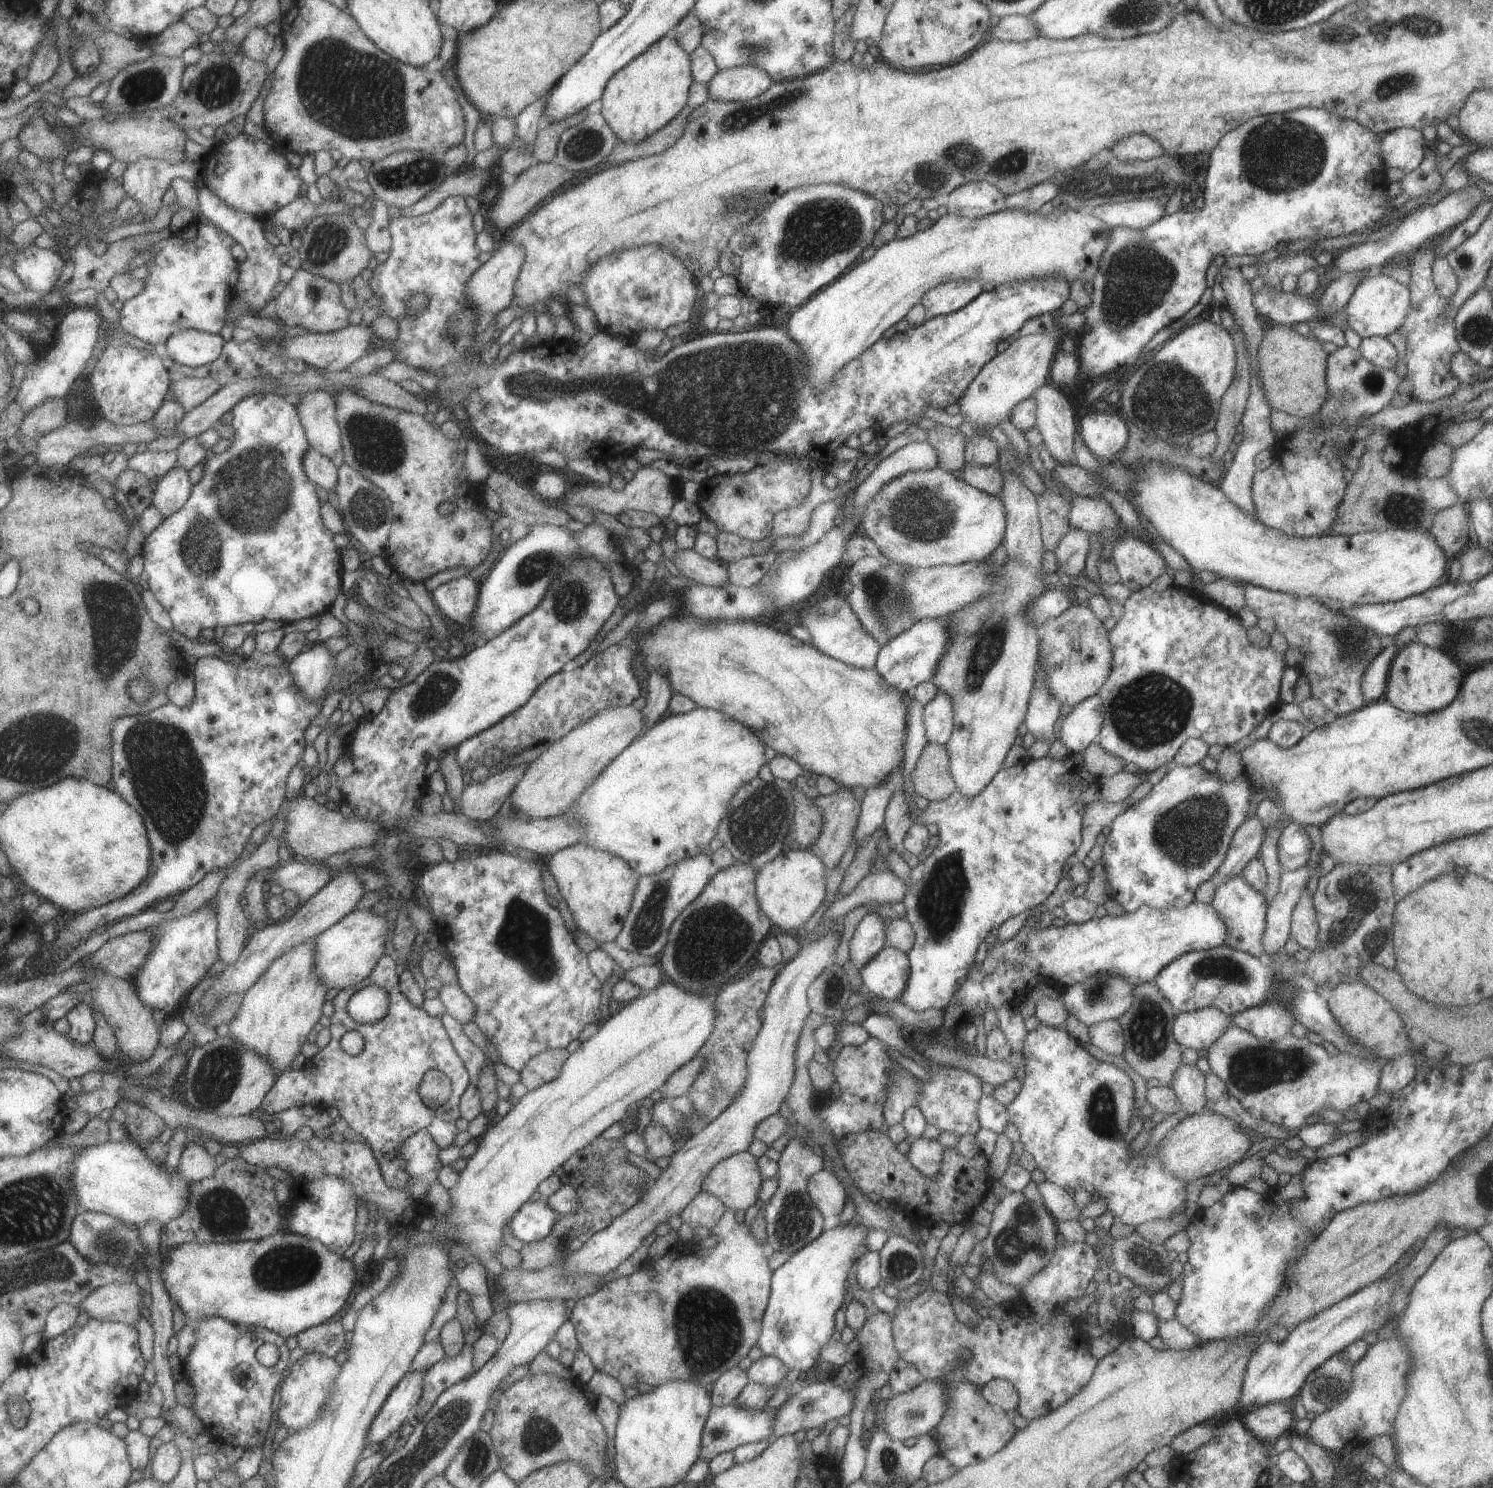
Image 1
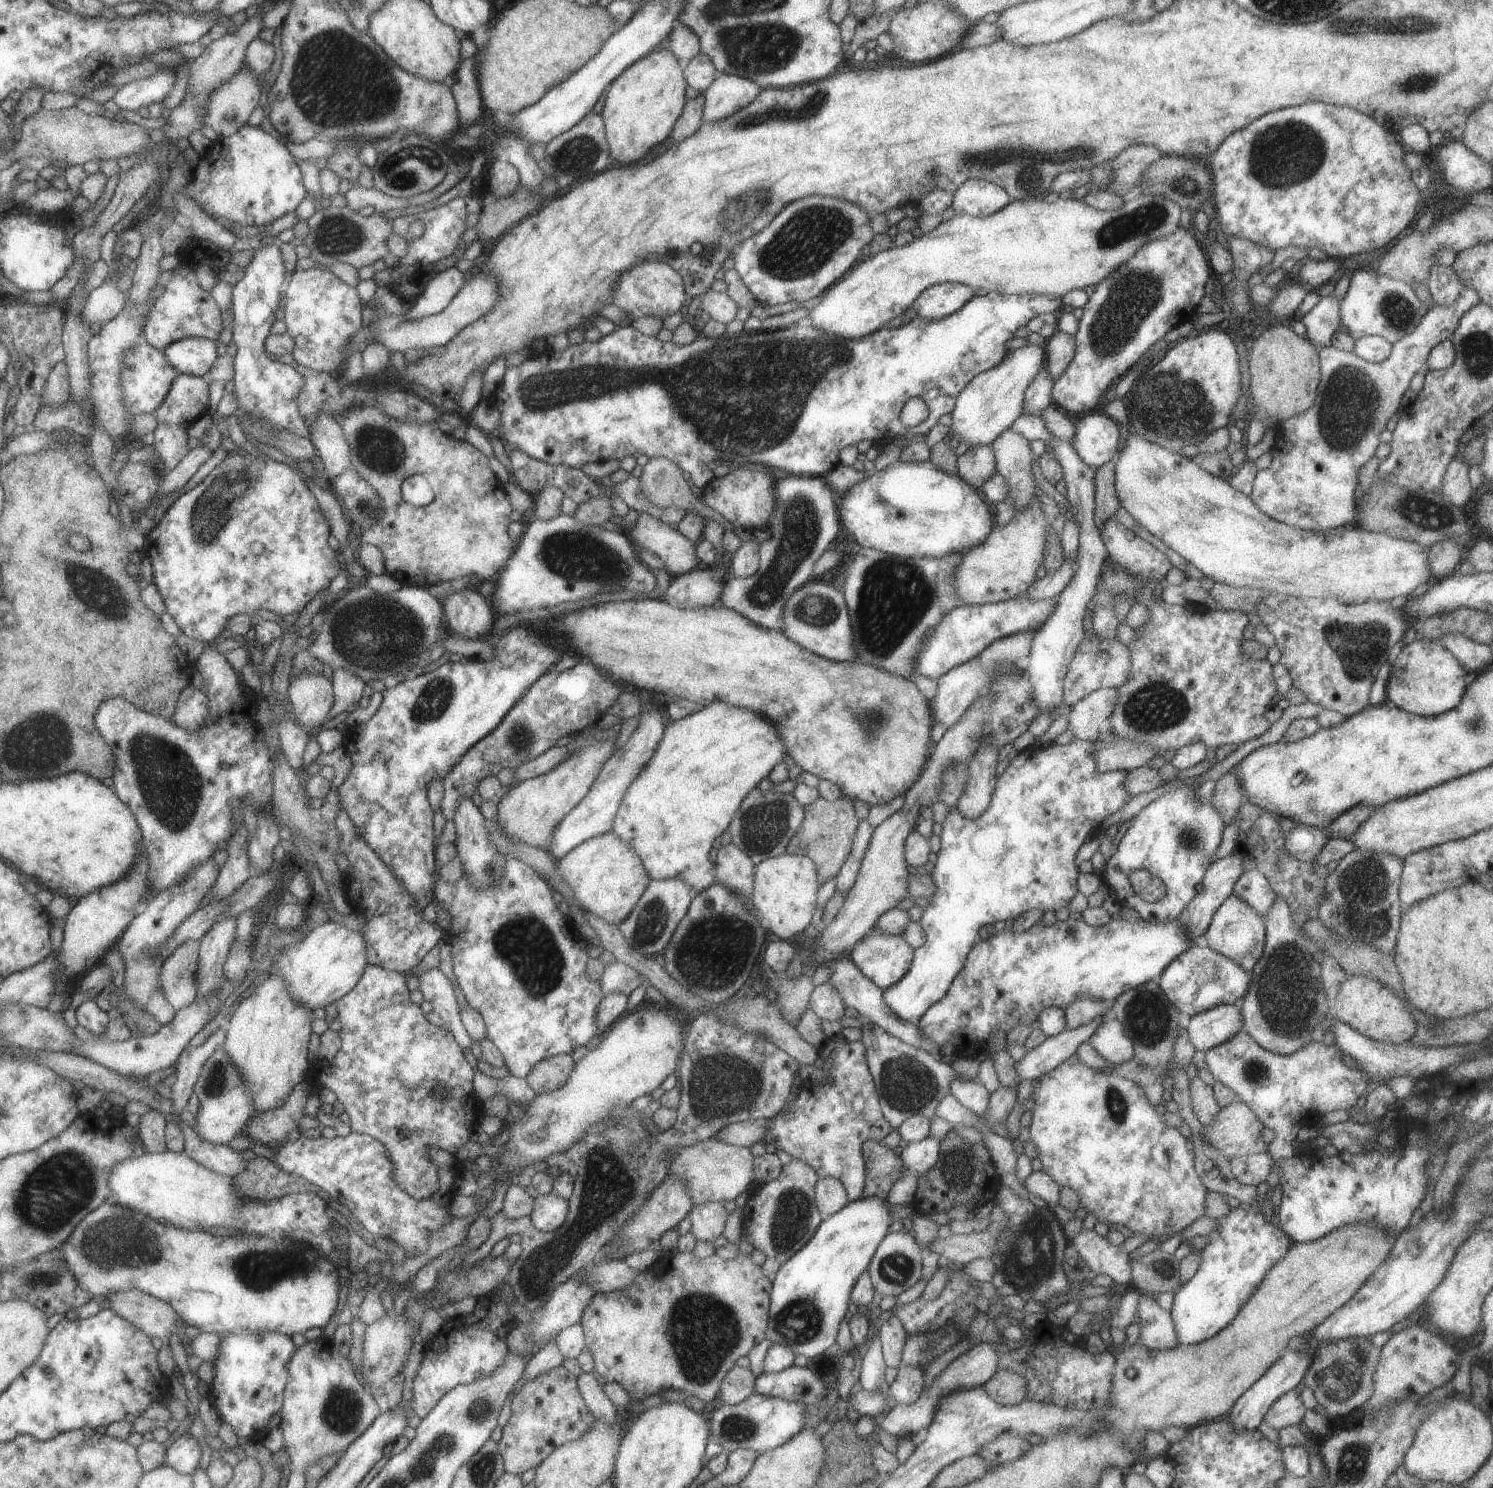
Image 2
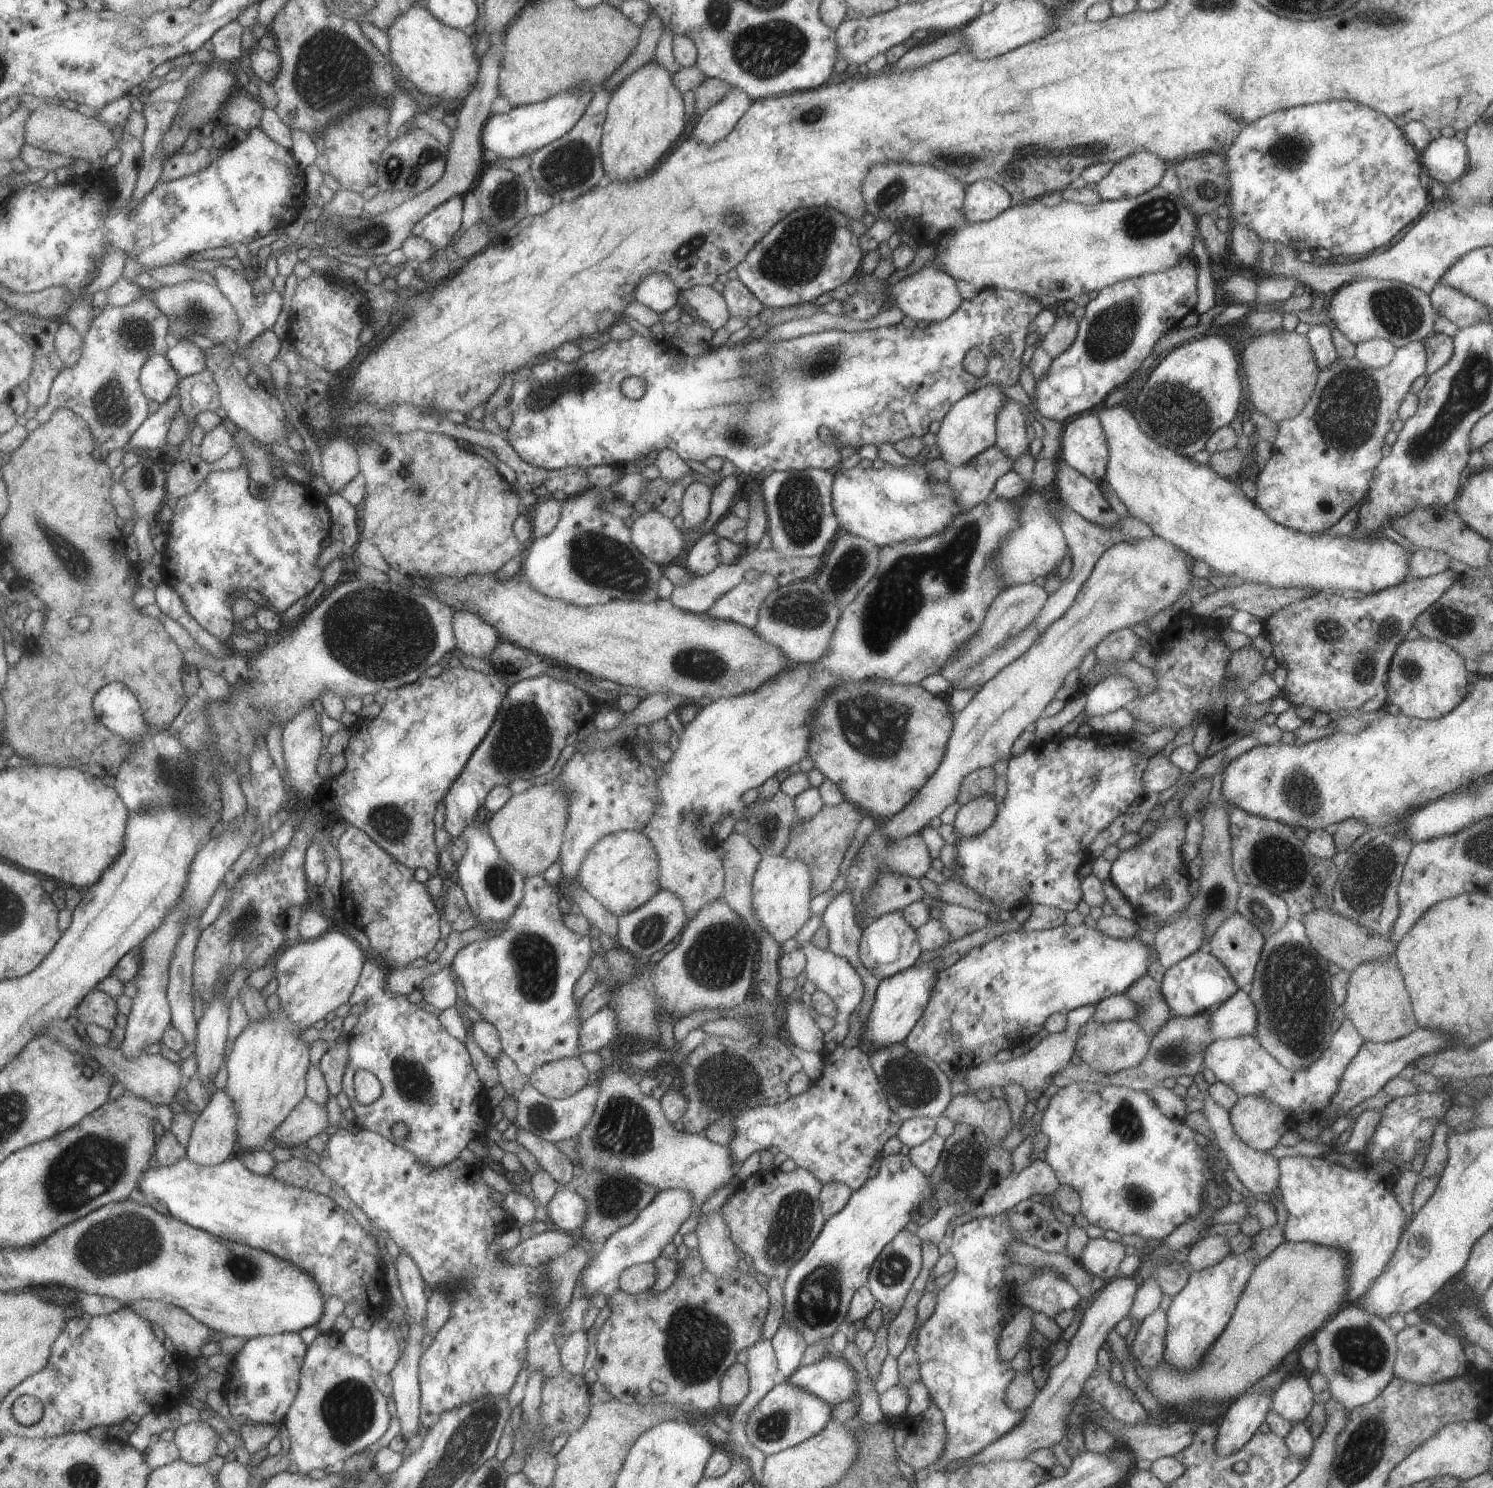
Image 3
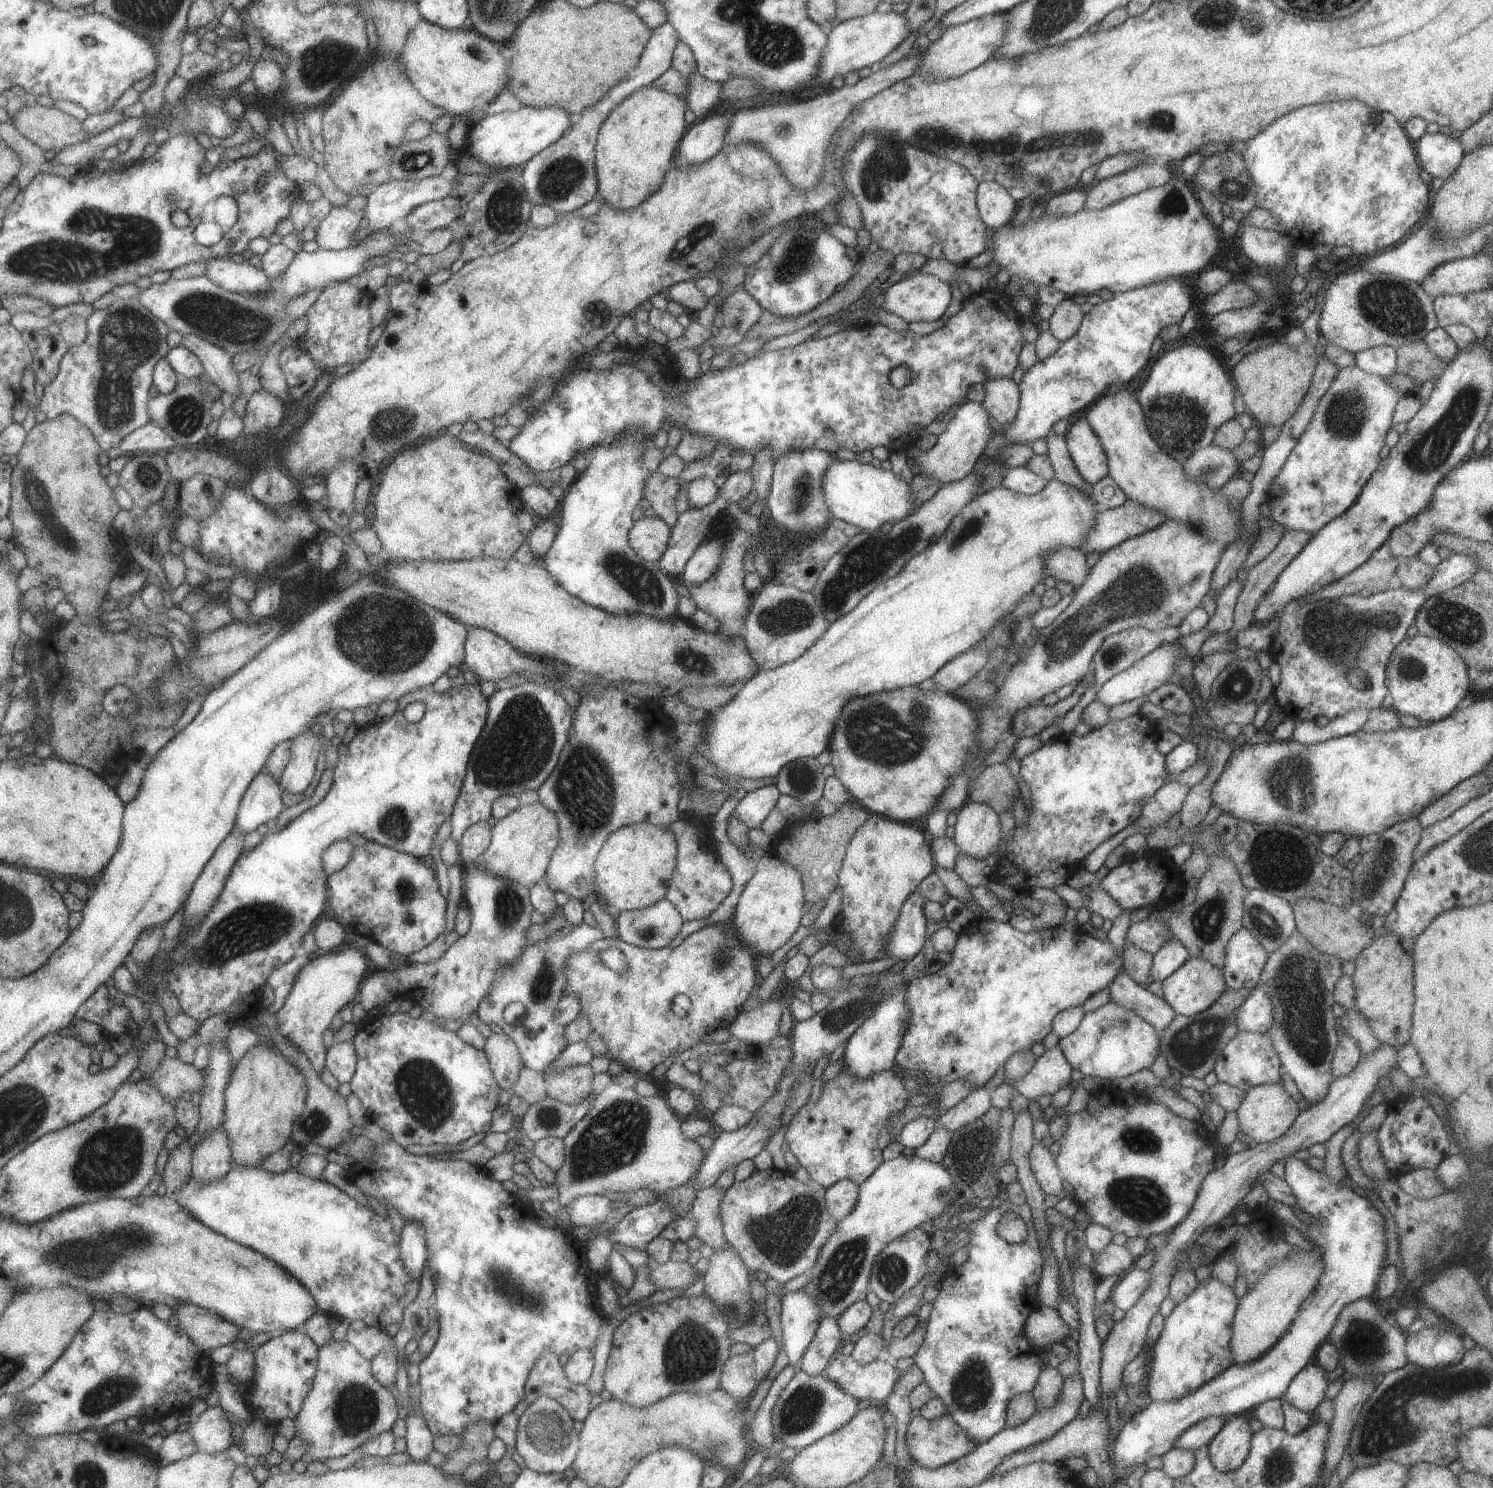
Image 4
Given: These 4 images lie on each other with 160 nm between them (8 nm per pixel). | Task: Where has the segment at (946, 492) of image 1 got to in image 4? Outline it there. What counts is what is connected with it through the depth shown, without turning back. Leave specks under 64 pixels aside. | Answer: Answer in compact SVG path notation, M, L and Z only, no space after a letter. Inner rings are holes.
M831 456L831 462L822 473L823 502L831 517L864 530L879 530L885 523L893 524L913 512L908 484L892 471L875 468L870 463L860 464L852 459L840 461Z

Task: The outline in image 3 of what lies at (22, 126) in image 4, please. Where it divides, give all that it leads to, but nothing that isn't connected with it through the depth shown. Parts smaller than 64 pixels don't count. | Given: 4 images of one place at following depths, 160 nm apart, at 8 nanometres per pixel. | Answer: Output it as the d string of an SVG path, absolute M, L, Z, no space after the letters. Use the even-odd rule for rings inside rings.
M40 104L25 124L26 142L46 152L68 155L76 160L92 160L105 157L109 150L119 149L120 141L113 138L113 128L101 122L98 117L85 116L77 109L69 110L59 104Z

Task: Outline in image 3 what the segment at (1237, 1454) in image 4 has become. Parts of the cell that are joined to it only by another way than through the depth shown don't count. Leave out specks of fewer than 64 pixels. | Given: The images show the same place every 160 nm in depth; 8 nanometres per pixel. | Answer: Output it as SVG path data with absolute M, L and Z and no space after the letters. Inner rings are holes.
M1245 1392L1227 1406L1221 1424L1217 1426L1215 1452L1219 1456L1229 1456L1237 1452L1257 1432L1271 1410L1274 1392Z

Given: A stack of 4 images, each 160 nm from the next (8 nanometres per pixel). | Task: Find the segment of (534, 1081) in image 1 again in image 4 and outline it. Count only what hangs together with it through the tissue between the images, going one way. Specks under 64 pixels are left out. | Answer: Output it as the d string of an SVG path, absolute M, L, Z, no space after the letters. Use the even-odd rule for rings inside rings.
M575 1065L553 1071L544 1076L546 1093L565 1106L573 1106L587 1100L592 1091L593 1069L587 1065Z

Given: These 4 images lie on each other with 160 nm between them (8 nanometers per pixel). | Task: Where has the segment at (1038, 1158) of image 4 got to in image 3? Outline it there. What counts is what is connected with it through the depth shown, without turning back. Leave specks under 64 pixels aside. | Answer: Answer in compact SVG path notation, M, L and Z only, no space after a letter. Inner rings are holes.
M1035 1159L1018 1174L998 1175L981 1203L974 1206L972 1218L995 1216L1034 1194L1053 1196L1059 1185L1053 1170L1043 1160Z

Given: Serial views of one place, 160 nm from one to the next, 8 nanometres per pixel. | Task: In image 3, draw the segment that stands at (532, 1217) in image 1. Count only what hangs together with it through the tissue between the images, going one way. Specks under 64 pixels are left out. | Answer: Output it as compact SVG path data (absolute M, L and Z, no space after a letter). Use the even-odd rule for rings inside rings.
M570 1187L559 1188L544 1207L551 1223L561 1231L578 1230L585 1220L585 1200Z

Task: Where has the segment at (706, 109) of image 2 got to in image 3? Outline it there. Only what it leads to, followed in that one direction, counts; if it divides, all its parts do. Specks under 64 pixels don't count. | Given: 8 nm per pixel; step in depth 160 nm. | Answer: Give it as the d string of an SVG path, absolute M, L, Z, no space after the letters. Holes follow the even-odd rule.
M732 87L727 90L719 102L713 107L707 108L697 120L695 127L691 130L691 137L701 140L703 144L713 144L725 138L737 120L752 103L751 98L743 93L743 90Z

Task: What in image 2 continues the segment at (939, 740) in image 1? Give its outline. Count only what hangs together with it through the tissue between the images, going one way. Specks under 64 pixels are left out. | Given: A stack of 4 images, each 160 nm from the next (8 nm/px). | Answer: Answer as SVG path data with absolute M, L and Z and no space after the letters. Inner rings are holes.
M1025 630L1025 632L1015 632L1011 636L1003 636L995 642L991 642L980 654L977 654L973 659L951 668L942 676L937 678L937 692L929 701L929 712L933 722L941 723L945 728L953 726L961 714L965 714L965 710L971 706L985 690L993 670L1001 664L1023 663L1024 659L1029 654L1029 646L1033 640L1033 630Z

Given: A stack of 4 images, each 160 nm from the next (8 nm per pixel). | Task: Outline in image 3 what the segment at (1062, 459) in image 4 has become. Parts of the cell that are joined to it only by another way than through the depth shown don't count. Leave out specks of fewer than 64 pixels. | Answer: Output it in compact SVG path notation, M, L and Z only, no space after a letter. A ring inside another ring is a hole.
M1057 462L1055 480L1059 501L1070 507L1081 518L1099 524L1103 528L1117 526L1119 517L1103 498L1099 483L1084 478L1065 462Z

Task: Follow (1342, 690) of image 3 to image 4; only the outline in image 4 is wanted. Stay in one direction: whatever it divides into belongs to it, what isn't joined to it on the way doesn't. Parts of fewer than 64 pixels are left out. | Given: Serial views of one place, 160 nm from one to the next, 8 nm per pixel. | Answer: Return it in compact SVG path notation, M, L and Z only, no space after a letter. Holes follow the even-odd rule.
M1450 553L1434 568L1432 577L1423 588L1414 591L1398 587L1374 591L1368 597L1358 594L1341 595L1332 599L1307 601L1279 614L1279 628L1267 651L1280 668L1280 679L1272 692L1281 712L1293 721L1315 721L1325 717L1327 721L1343 716L1349 711L1376 711L1388 693L1385 686L1387 658L1391 651L1406 636L1407 628L1414 624L1414 618L1426 598L1435 596L1471 578L1477 569L1475 555Z

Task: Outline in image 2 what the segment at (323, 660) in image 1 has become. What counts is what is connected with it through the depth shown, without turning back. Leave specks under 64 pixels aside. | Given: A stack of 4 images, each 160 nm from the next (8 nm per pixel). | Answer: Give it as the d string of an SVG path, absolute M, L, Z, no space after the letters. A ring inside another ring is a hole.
M303 670L293 674L289 701L296 715L295 722L306 734L313 734L329 717L334 702L332 683L323 674Z

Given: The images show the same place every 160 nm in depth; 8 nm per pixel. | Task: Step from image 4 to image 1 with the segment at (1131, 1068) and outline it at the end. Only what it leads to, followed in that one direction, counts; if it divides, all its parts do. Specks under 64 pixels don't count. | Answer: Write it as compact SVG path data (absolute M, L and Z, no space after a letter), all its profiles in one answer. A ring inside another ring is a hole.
M1117 1019L1103 1021L1088 1026L1090 1044L1096 1046L1105 1054L1122 1056L1124 1051L1124 1038L1121 1025Z

